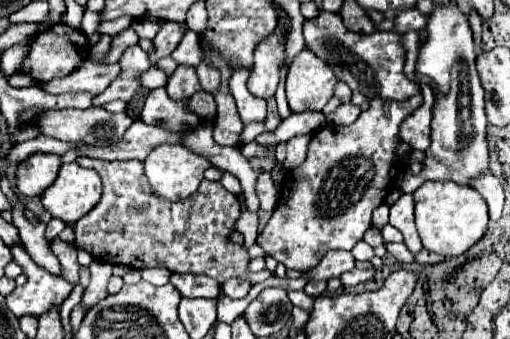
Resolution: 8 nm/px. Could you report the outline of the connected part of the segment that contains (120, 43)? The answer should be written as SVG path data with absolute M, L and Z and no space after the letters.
M128 27L126 31L120 31L118 35L114 35L112 49L110 49L110 55L108 55L108 63L116 63L118 57L122 55L122 51L126 47L134 45L134 43L138 43L138 35L136 35L136 31L132 27Z

